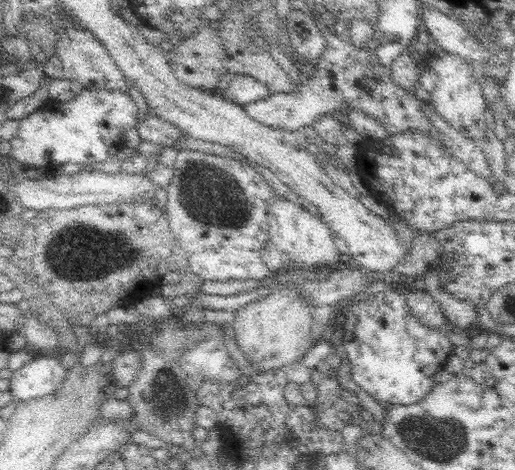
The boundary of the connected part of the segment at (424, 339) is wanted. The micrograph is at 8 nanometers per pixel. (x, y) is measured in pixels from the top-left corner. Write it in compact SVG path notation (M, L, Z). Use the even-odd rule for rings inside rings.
M384 292L374 298L358 297L345 314L343 341L353 380L362 387L370 404L416 404L434 386L434 374L444 368L452 353L452 341L456 338L450 330L432 329L420 323L412 314L406 296L402 292Z

